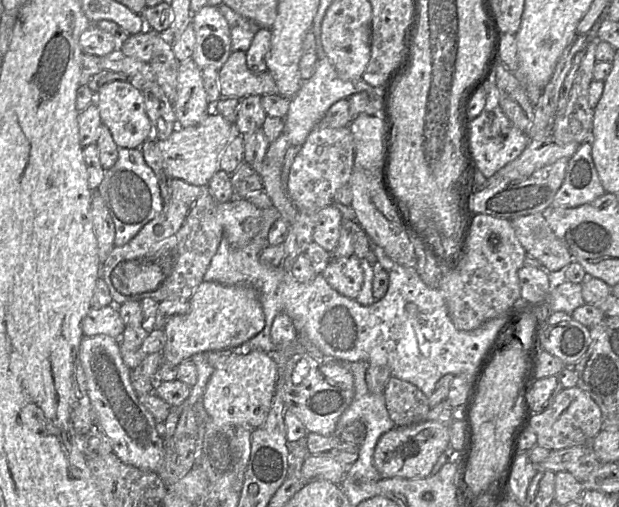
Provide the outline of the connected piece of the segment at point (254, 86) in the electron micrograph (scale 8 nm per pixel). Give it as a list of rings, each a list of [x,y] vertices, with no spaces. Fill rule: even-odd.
[[[234,50],[218,70],[218,83],[222,97],[242,99],[247,96],[277,94],[274,78],[268,70],[251,72],[246,64],[244,51]]]

